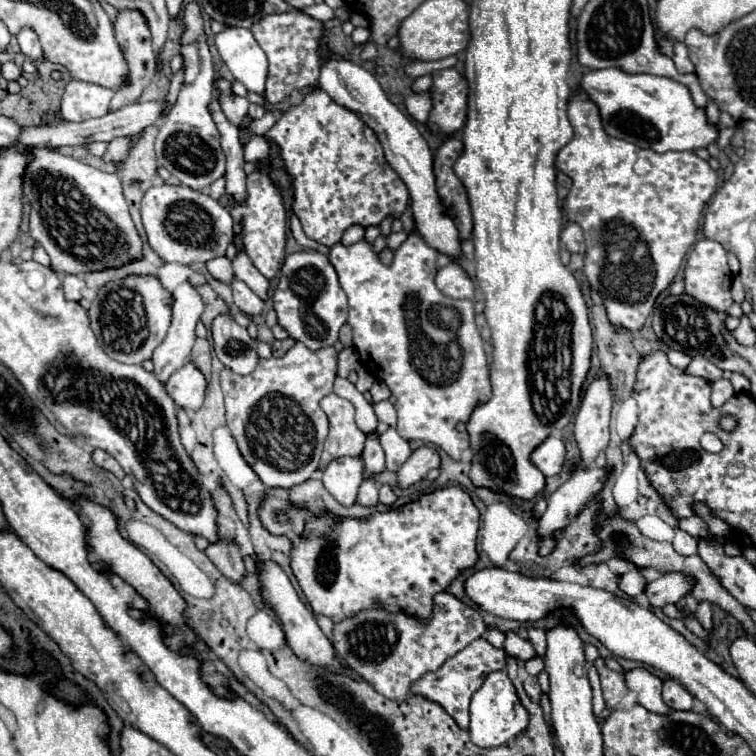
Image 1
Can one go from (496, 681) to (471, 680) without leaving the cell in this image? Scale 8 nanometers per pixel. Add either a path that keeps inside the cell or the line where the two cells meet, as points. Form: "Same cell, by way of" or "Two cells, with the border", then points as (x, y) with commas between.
Two cells, with the border (468, 730), (470, 726), (470, 703), (473, 694), (483, 686), (483, 682), (485, 682), (491, 672), (505, 670)

